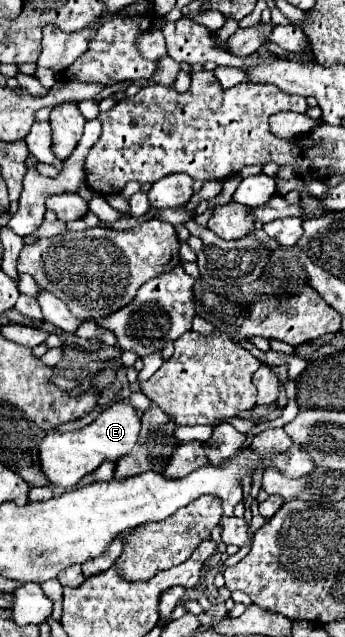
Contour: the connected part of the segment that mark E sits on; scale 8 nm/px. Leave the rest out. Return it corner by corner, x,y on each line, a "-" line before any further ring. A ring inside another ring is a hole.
124,400
114,402
112,406
102,410
92,424
84,426
82,430
64,434
48,430
40,448
42,472
54,486
72,488
86,474
94,472
102,462
116,462
120,456
126,456
126,452
130,452
132,446
136,444
138,432
140,432
138,410
130,402

